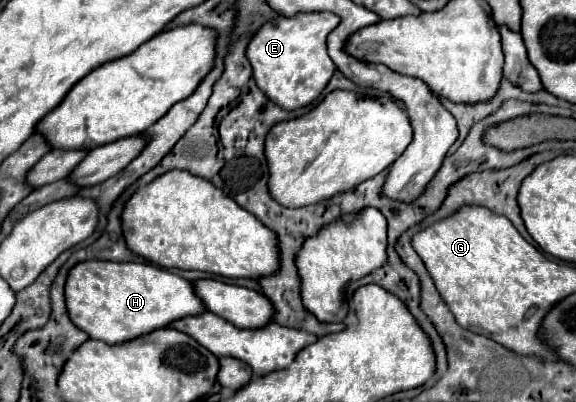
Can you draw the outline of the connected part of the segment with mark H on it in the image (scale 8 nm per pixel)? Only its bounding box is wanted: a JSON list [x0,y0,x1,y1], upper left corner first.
[65,260,205,344]

